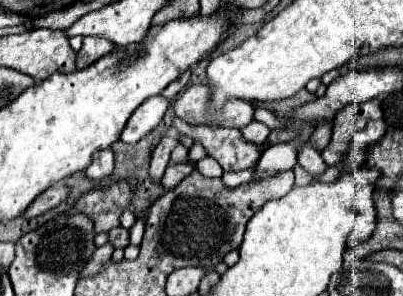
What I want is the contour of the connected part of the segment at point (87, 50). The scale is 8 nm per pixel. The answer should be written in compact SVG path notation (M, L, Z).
M85 37L83 47L77 53L77 69L85 69L87 65L95 63L99 57L113 51L113 47L115 45L105 37Z

